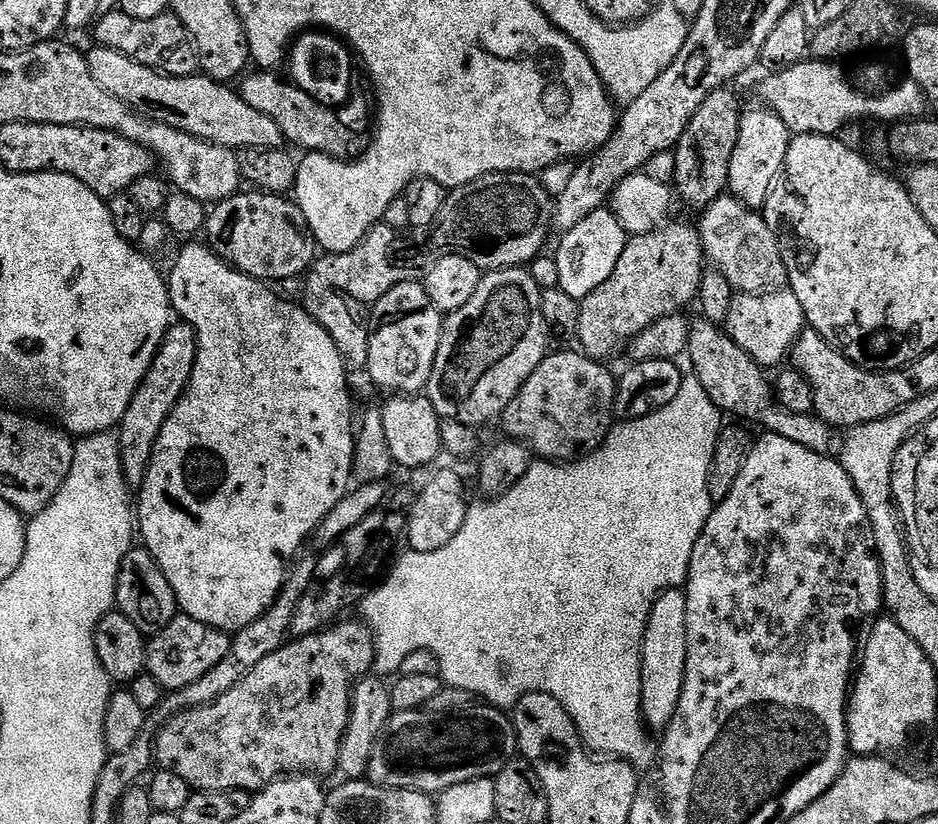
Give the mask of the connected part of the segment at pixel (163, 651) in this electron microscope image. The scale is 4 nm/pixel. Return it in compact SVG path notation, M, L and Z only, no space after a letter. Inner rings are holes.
M177 614L162 631L155 633L147 641L148 663L147 675L152 675L162 687L168 688L169 693L182 690L190 686L190 682L198 682L202 674L214 670L226 654L230 654L232 636L227 632L219 632L216 628L206 626L194 618L183 614Z

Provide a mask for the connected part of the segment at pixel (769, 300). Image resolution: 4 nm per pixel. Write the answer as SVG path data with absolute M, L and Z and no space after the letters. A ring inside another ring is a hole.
M773 290L733 295L726 331L734 343L742 346L746 354L750 354L755 364L765 370L771 370L775 364L783 365L789 359L796 339L804 333L805 327L802 305L798 298L794 298L792 291Z

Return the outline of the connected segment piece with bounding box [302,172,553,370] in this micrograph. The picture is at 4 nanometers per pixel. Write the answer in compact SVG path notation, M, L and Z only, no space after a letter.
M495 172L494 174L486 174L479 176L474 182L464 184L461 188L453 188L445 195L444 205L442 210L438 210L438 218L432 223L431 228L427 229L426 234L417 235L415 231L408 230L399 232L393 228L387 228L383 222L371 228L369 232L364 235L362 242L358 242L358 246L354 246L348 252L334 252L331 254L324 254L313 263L312 267L306 273L304 284L304 300L302 299L303 307L308 309L308 313L318 321L325 330L334 338L334 346L338 346L338 354L344 359L345 365L349 369L360 368L360 370L368 367L368 333L370 331L370 313L372 307L382 299L382 297L391 290L394 286L398 286L407 280L417 279L416 264L421 270L427 269L433 261L438 261L443 256L461 256L462 258L470 258L470 262L474 262L474 266L478 266L481 270L499 270L502 268L519 268L521 266L528 266L528 263L539 254L544 248L544 243L548 240L548 230L553 227L553 205L550 203L550 196L548 200L548 192L539 184L535 175L527 172Z

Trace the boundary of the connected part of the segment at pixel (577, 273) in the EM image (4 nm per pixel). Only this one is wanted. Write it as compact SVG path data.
M599 210L590 214L584 222L565 231L560 236L560 249L556 252L555 283L570 298L585 300L610 274L614 274L614 266L618 266L618 258L622 258L622 250L626 243L624 227L610 210Z

